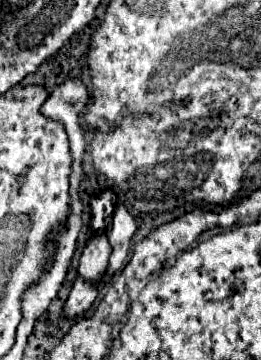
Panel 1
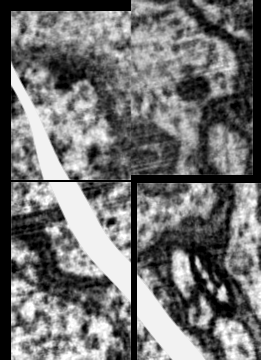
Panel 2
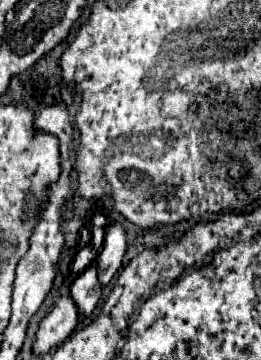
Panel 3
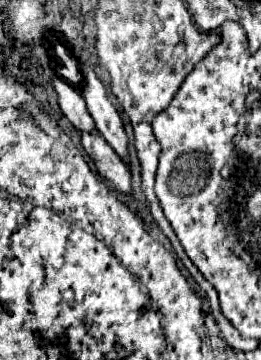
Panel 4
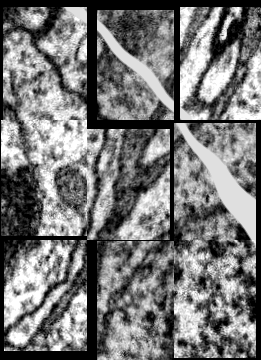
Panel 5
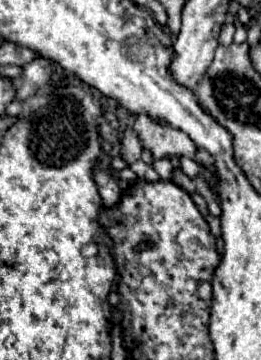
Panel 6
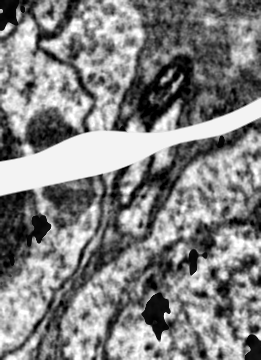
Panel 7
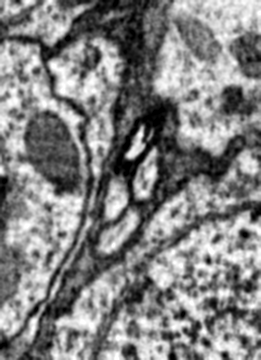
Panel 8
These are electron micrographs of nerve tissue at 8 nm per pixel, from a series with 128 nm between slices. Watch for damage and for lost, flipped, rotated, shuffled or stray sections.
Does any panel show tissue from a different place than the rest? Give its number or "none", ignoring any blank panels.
6

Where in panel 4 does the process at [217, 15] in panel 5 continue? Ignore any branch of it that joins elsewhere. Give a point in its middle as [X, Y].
[108, 124]

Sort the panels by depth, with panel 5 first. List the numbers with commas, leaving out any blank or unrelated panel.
5, 4, 7, 8, 1, 3, 2

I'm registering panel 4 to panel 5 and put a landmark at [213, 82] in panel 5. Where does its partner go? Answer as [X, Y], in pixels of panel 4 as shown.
[58, 81]

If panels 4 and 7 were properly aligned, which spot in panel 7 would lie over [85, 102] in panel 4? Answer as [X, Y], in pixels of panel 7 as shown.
[172, 92]

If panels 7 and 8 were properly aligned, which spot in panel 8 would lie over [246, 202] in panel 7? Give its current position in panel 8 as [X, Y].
[242, 188]

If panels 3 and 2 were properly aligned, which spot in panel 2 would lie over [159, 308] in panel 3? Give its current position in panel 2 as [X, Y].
[103, 315]

